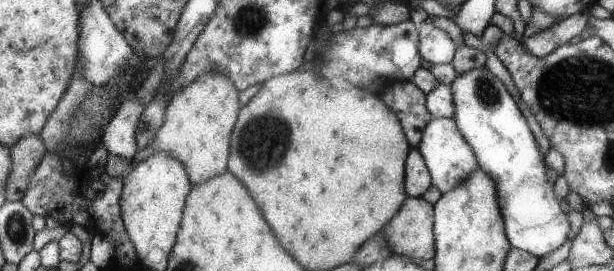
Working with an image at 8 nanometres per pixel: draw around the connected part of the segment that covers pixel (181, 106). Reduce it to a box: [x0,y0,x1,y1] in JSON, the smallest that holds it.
[131,73,239,185]

